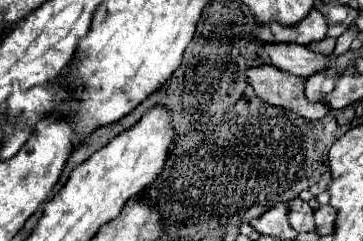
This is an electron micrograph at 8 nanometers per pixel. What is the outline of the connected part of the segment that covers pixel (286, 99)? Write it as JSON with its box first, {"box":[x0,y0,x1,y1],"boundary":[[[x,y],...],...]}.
{"box":[246,64,330,120],"boundary":[[[270,64],[254,66],[246,74],[248,74],[248,82],[256,90],[256,94],[268,104],[288,108],[308,120],[320,120],[330,110],[322,102],[306,100],[306,94],[304,94],[306,80],[300,76],[296,78],[296,76],[282,72]]]}

